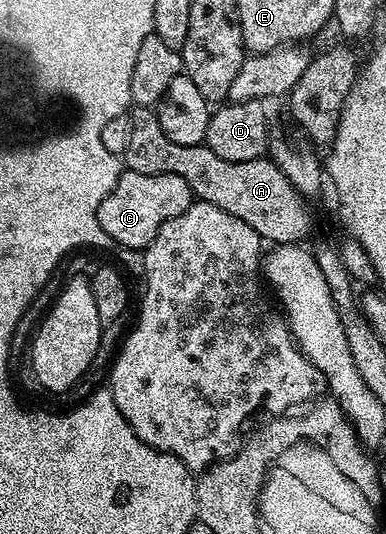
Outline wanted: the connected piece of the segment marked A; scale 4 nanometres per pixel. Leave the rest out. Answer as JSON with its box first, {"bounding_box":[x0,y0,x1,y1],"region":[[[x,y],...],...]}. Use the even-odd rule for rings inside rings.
{"bounding_box":[121,105,311,244],"region":[[[132,105],[130,118],[127,147],[121,153],[121,162],[126,169],[142,174],[181,176],[198,201],[213,204],[213,208],[221,208],[221,212],[229,212],[229,216],[237,216],[237,220],[245,220],[245,224],[249,224],[249,228],[256,230],[260,239],[268,243],[299,244],[304,241],[303,237],[311,230],[308,199],[301,197],[297,188],[285,180],[285,172],[281,172],[270,157],[234,162],[221,160],[221,156],[206,144],[173,144],[173,140],[161,132],[158,113],[149,106]]]}

